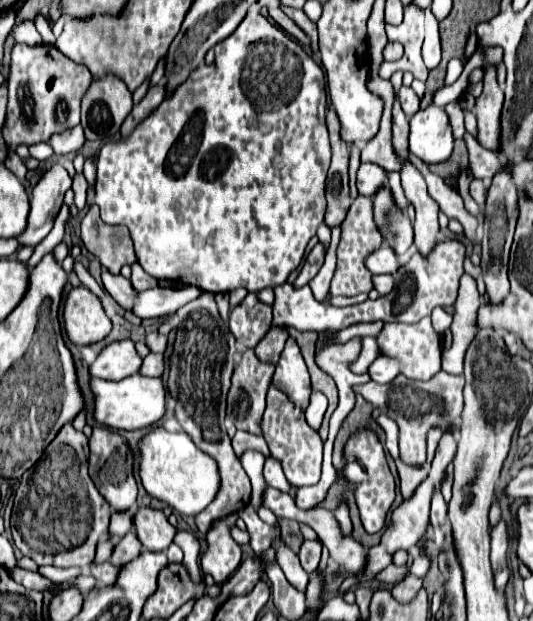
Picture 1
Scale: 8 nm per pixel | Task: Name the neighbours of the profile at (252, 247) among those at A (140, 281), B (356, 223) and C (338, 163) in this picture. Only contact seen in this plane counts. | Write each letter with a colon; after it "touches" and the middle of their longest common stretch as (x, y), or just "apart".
A: touches (145, 271)
B: apart
C: touches (329, 165)

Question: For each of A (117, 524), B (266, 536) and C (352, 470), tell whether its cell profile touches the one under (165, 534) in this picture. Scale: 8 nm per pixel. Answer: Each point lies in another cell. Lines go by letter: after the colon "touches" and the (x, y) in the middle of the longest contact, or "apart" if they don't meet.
A: touches (131, 520)
B: apart
C: apart

